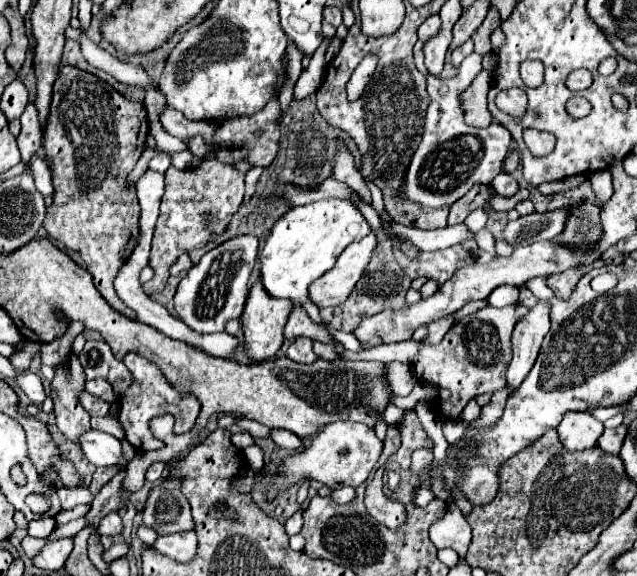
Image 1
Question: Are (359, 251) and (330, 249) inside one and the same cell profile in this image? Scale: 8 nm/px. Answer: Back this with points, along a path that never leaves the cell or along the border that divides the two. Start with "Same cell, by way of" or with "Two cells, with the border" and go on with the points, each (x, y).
Two cells, with the border (311, 284), (325, 274), (327, 270), (335, 266), (337, 258), (339, 258), (341, 252), (349, 244), (358, 242), (365, 236), (372, 234)

